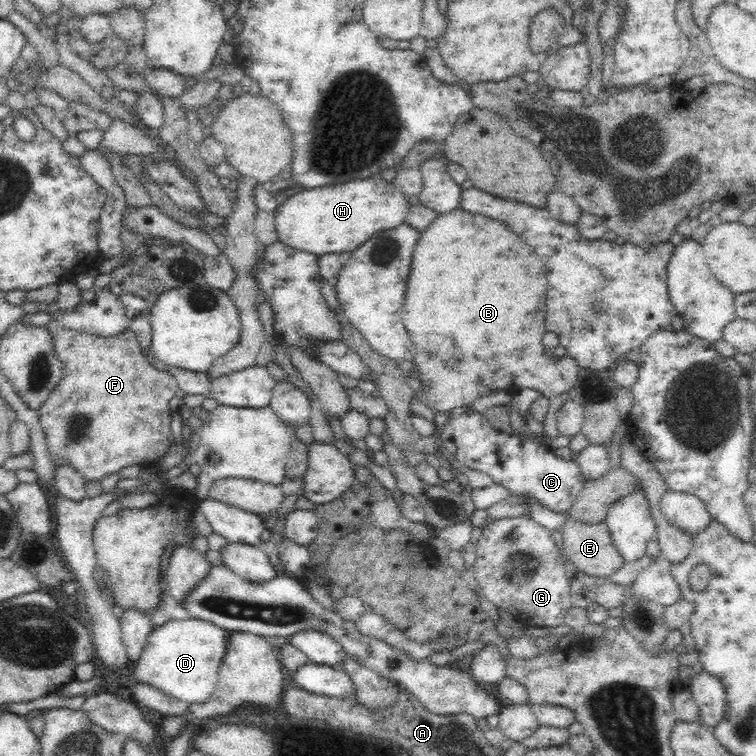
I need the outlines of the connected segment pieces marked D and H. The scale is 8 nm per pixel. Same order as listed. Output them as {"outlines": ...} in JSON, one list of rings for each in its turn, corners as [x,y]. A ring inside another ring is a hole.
{"outlines":[[[[198,618],[169,619],[148,635],[140,658],[133,664],[132,678],[161,690],[190,706],[204,702],[215,691],[229,631]]],[[[377,176],[302,189],[273,212],[278,241],[318,256],[356,250],[374,233],[405,223],[409,211],[406,194]]]]}

